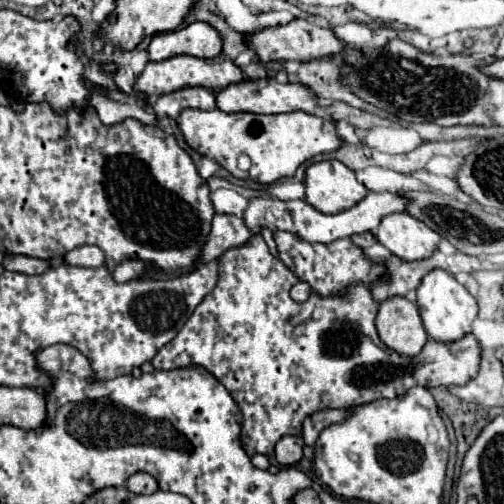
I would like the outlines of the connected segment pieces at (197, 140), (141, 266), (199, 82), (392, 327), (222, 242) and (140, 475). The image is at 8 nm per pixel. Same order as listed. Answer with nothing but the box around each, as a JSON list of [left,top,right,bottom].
[[178,108,342,184],[112,260,146,282],[134,54,244,96],[376,296,428,356],[200,214,252,262],[128,472,158,494]]

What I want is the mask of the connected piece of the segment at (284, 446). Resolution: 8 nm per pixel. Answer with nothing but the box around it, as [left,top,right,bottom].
[276,436,304,466]

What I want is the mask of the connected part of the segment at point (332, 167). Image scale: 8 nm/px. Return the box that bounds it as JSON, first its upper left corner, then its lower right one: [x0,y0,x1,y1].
[306,160,368,214]

